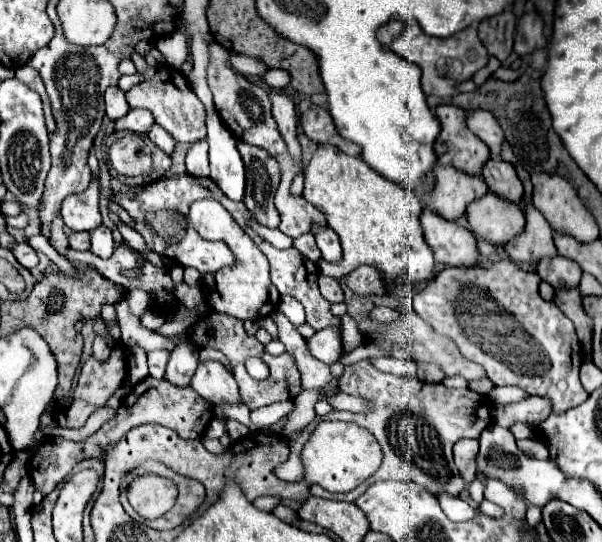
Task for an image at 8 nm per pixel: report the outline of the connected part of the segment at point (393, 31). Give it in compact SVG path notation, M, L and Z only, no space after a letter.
M391 20L391 22L387 22L385 26L381 26L379 30L377 30L377 40L383 44L383 46L389 46L399 34L401 34L401 30L403 30L403 22L401 20Z

